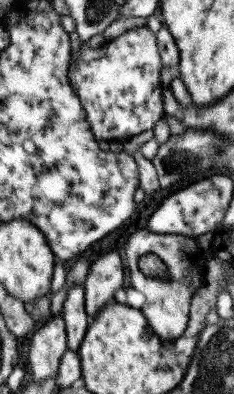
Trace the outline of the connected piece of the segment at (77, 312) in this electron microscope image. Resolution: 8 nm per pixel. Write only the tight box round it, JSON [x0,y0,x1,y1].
[61,285,88,353]

